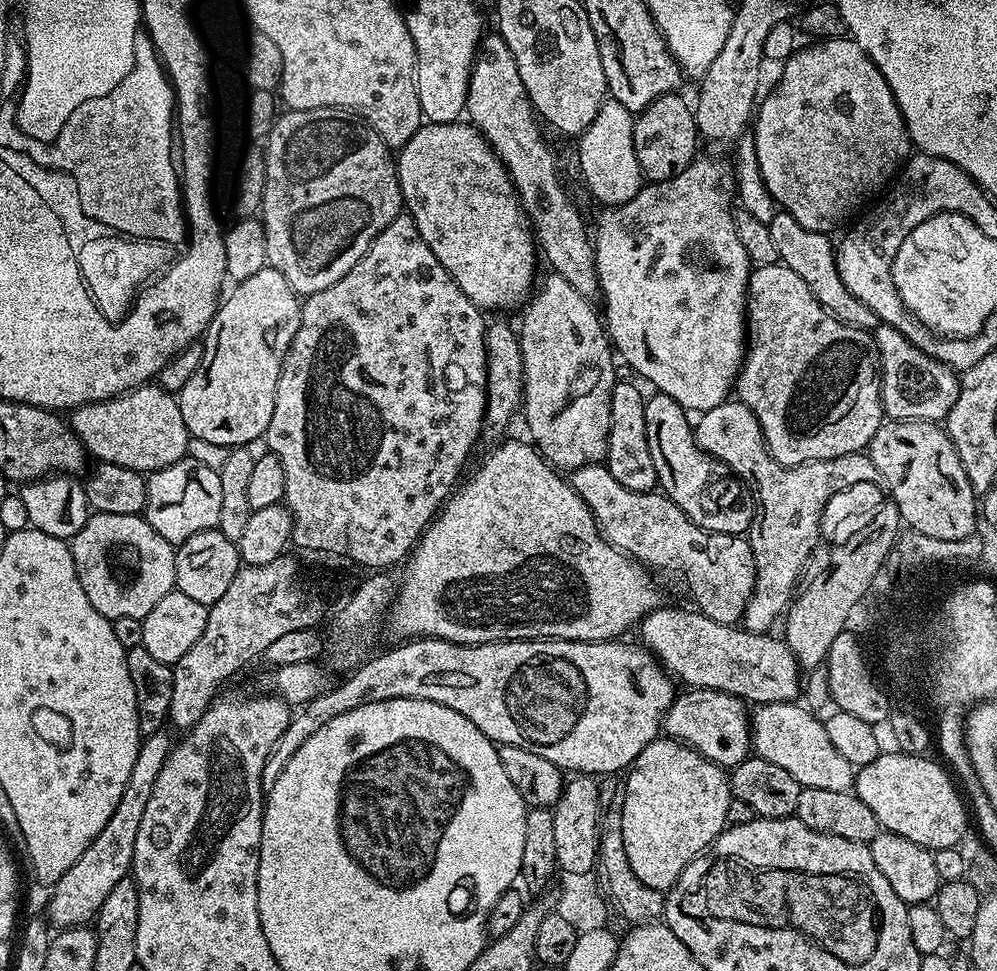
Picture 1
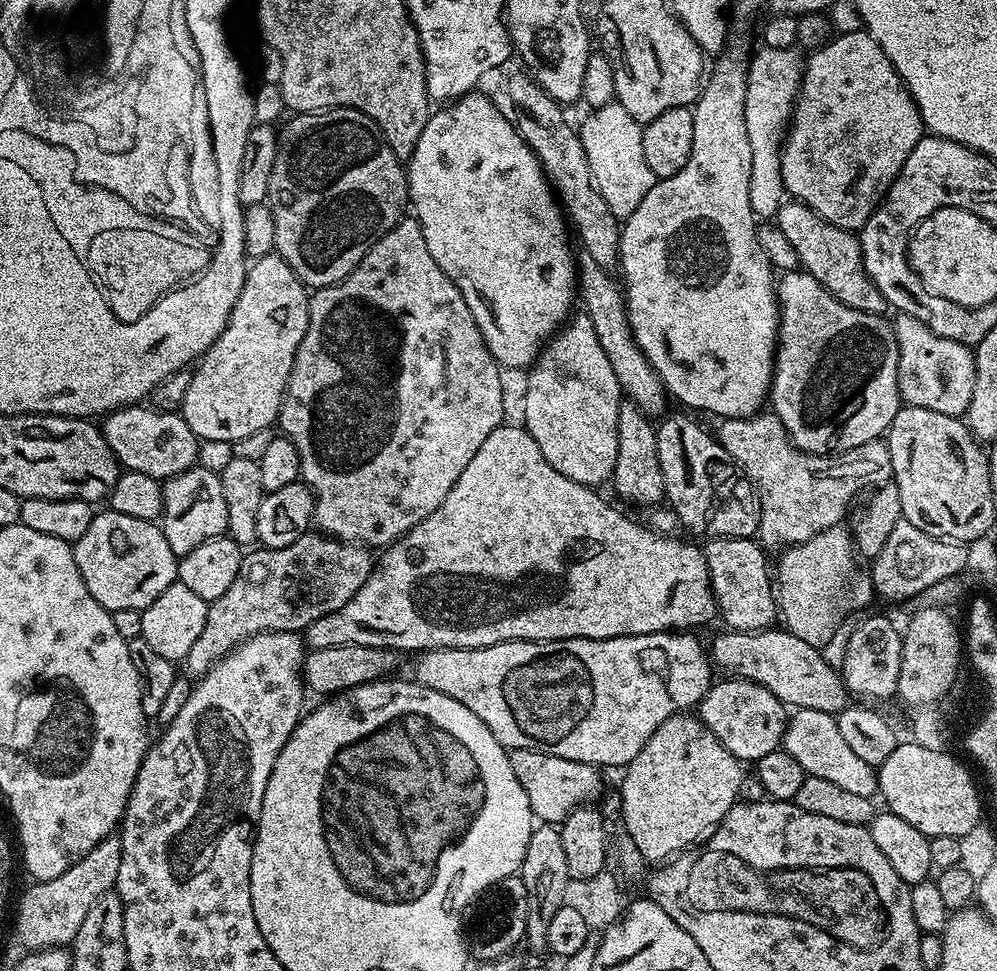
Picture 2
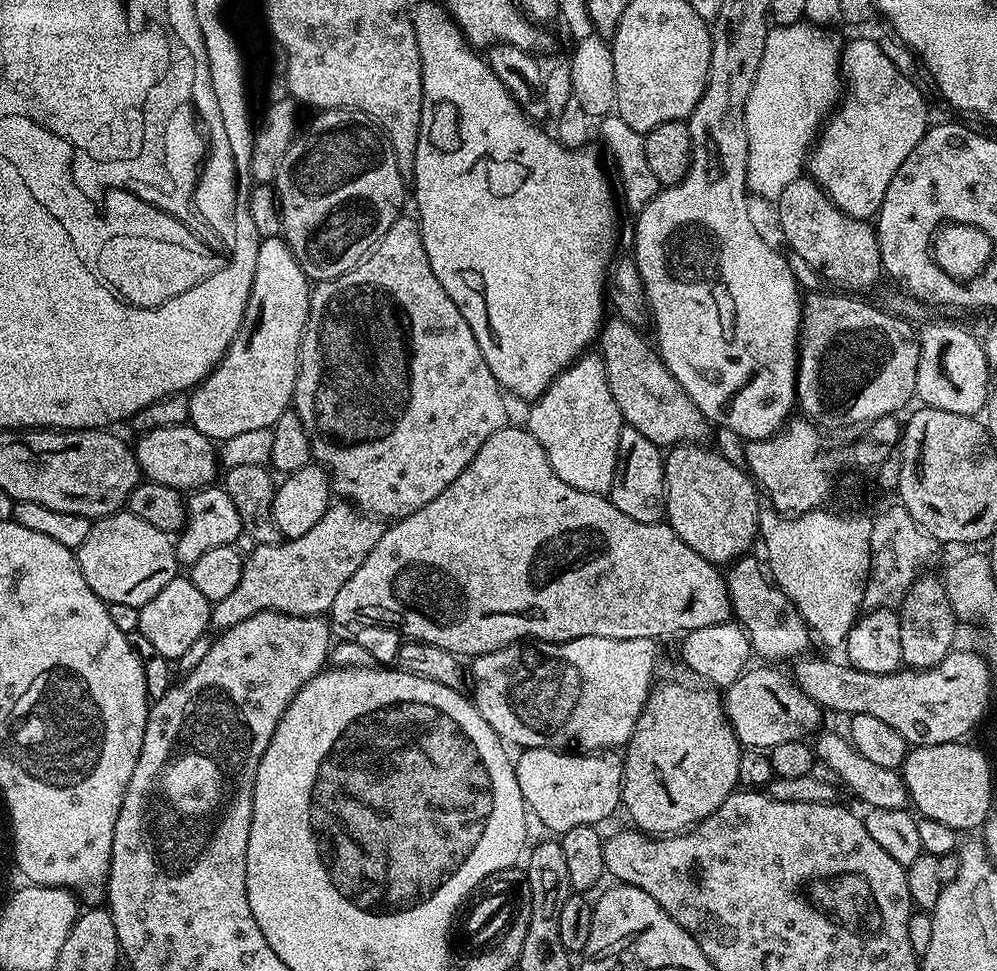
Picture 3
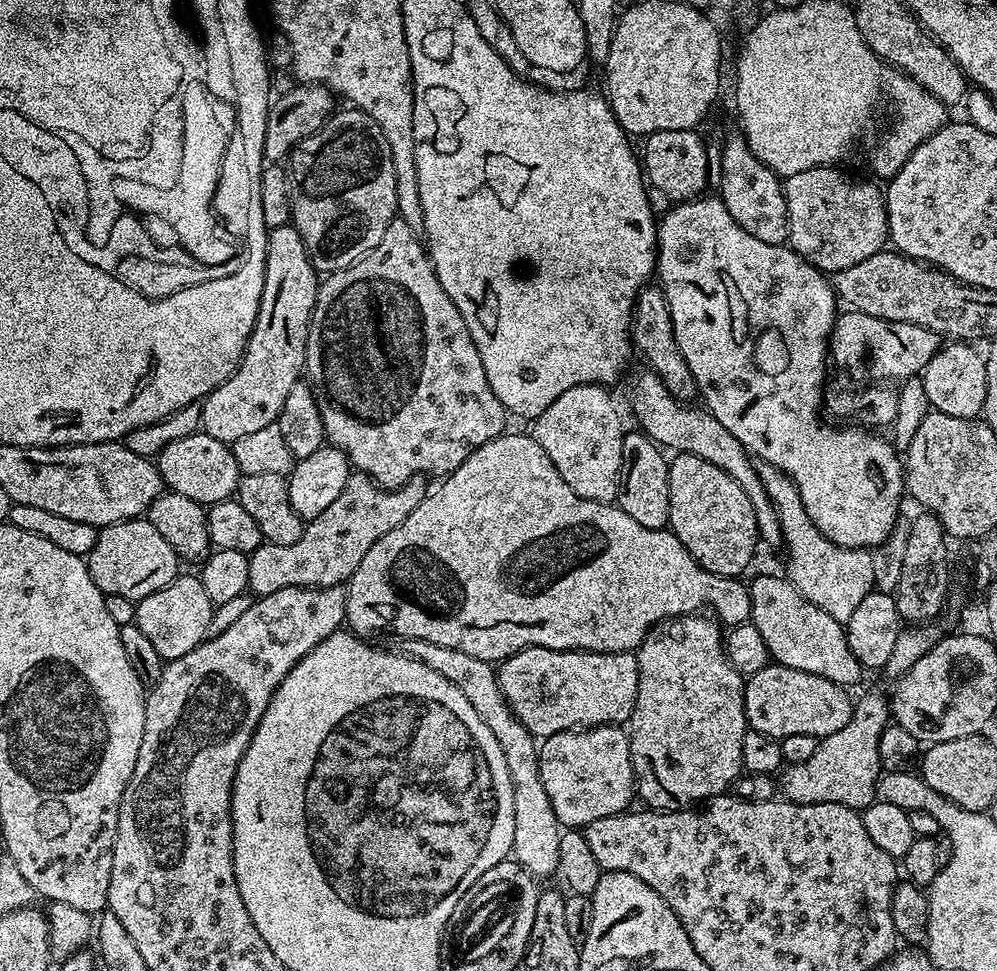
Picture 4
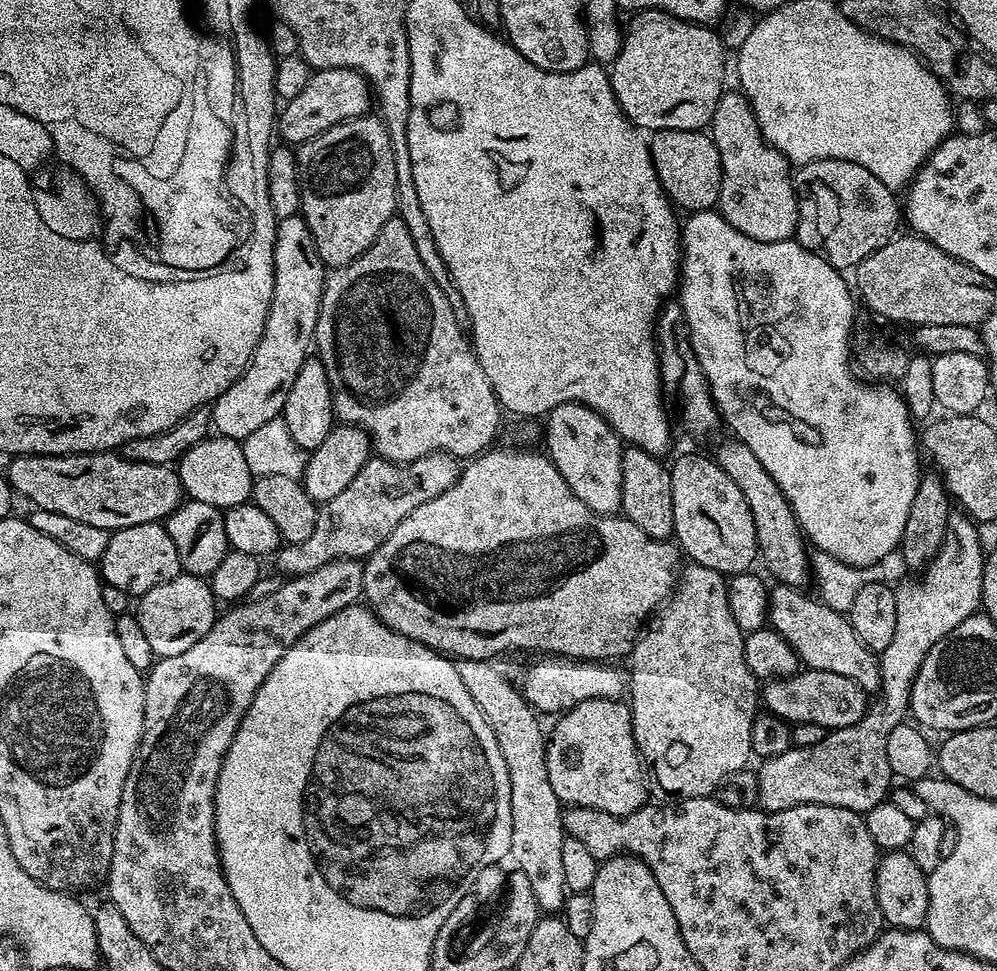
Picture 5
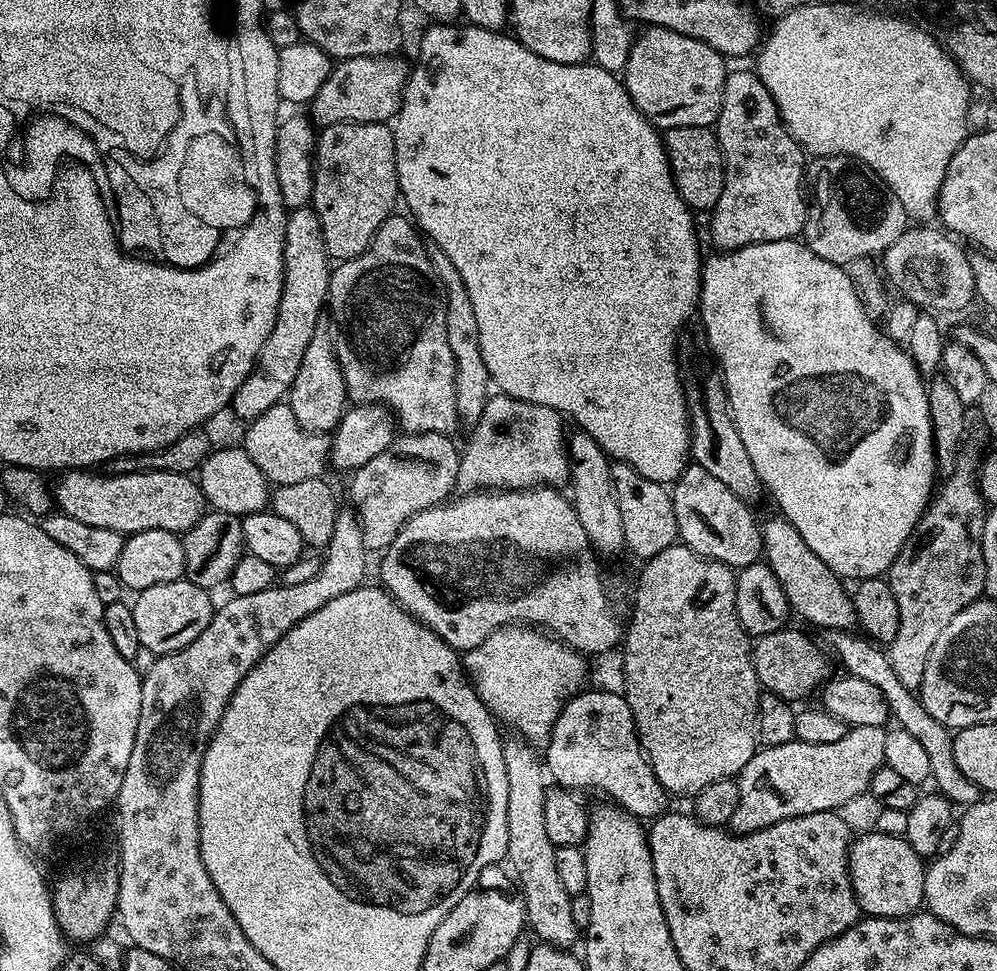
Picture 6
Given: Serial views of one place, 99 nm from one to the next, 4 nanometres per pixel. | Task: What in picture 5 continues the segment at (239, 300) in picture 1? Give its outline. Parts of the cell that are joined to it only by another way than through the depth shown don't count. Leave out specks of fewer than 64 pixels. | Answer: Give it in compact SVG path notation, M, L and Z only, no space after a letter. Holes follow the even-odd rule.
M297 214L279 221L276 226L276 245L274 246L274 294L266 318L266 326L262 330L262 338L252 355L252 363L246 366L243 374L211 405L212 422L219 435L243 442L258 427L283 413L286 394L290 386L294 386L294 378L298 378L298 370L302 370L302 362L309 359L310 349L314 344L325 279L324 259L318 254L316 243L310 234L310 226L303 215Z

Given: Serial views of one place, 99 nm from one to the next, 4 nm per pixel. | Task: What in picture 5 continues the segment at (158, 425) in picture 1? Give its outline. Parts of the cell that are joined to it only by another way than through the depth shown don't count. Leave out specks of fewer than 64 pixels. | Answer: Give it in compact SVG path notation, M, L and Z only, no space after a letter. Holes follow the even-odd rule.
M219 434L209 435L207 440L198 442L198 446L190 446L178 462L180 485L184 487L187 499L206 502L221 510L249 503L254 477L246 464L243 448L241 441Z

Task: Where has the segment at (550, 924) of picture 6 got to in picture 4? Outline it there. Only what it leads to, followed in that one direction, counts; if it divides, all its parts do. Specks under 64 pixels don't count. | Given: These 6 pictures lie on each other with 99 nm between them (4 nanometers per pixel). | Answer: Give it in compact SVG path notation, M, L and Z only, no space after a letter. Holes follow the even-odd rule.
M405 639L403 644L403 651L407 655L426 666L430 666L430 670L438 670L438 674L442 674L442 678L446 678L446 682L454 682L454 686L458 686L458 690L462 690L462 694L466 694L466 702L470 702L470 706L474 706L478 718L482 718L482 722L486 722L486 726L490 726L490 734L494 734L494 738L498 738L498 746L502 746L502 754L506 758L506 770L510 770L510 782L514 790L514 842L512 843L511 855L516 863L523 866L532 876L537 878L555 877L557 875L558 842L560 841L562 825L554 814L554 808L550 806L550 798L546 795L546 788L542 786L540 749L537 737L533 736L530 730L526 730L526 726L522 726L522 722L510 710L510 706L500 689L497 669L487 660L474 658L474 654L462 654L462 650L454 650L450 646L438 646L434 642L409 639Z

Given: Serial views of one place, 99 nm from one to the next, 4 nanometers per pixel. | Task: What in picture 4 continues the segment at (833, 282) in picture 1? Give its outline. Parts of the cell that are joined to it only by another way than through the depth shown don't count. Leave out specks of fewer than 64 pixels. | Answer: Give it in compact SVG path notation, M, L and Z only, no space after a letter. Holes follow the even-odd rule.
M821 166L811 168L810 170L802 170L802 174L794 174L787 177L783 181L784 197L786 198L786 214L788 215L788 239L793 252L797 252L802 259L813 264L815 268L819 268L825 274L833 274L838 271L845 271L848 267L858 266L860 262L865 262L866 258L871 255L876 255L879 252L885 251L886 245L889 243L890 237L888 234L888 205L886 203L885 193L876 184L867 184L864 180L851 180L844 172L839 172L839 167L836 166Z

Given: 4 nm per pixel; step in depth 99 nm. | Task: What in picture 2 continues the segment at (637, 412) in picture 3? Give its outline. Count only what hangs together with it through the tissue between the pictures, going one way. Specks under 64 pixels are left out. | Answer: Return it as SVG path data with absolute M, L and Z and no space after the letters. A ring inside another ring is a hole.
M585 254L579 257L577 287L579 299L581 301L584 299L582 312L590 318L590 326L594 326L594 334L598 334L598 342L602 350L606 350L606 358L610 358L610 367L614 369L614 378L618 378L621 393L631 403L637 404L649 418L656 418L665 411L663 408L670 404L670 397L664 383L660 381L634 338L628 321L626 297L621 285L617 281L616 284L612 281L612 275L609 269L598 266L594 258Z

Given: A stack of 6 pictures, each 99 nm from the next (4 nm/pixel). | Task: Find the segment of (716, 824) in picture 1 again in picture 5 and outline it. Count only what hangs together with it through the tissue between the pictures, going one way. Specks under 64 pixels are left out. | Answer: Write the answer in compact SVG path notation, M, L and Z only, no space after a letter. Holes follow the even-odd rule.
M691 562L685 563L679 569L678 579L674 585L674 591L658 611L647 621L646 631L637 639L632 647L630 661L632 660L632 676L630 672L630 707L632 710L632 733L636 739L636 749L640 751L640 759L647 769L646 776L650 781L650 788L665 801L689 800L690 798L702 798L712 796L727 781L735 776L738 770L749 767L753 759L751 748L751 728L758 715L758 681L756 676L746 666L744 657L745 633L740 631L738 622L734 622L734 614L730 614L730 602L728 601L728 580L724 573L718 570L710 570L710 566L702 566Z

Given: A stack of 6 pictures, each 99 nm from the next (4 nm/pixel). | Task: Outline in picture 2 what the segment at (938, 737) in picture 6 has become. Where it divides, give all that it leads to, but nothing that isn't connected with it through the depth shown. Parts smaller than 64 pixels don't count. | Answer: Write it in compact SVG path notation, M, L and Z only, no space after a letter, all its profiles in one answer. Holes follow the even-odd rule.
M717 536L705 544L708 545L703 545L702 551L710 570L719 619L724 619L733 632L758 632L769 627L777 619L778 607L773 589L768 589L770 570L768 574L765 549L746 536Z

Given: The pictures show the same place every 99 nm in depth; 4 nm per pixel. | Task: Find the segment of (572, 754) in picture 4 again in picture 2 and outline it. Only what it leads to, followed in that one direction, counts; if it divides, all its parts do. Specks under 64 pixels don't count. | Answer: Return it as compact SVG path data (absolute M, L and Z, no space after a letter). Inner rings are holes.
M525 748L511 749L508 757L510 766L514 766L514 778L522 782L522 790L526 790L526 798L530 798L530 810L537 821L559 826L575 808L591 805L601 799L600 776L602 772L592 764L570 762L554 754Z

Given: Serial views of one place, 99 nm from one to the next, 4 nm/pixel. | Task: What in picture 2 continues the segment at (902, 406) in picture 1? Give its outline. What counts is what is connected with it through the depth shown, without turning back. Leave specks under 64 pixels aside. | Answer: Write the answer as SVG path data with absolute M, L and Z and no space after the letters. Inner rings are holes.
M897 315L891 321L898 342L898 390L907 407L938 410L938 414L963 417L974 394L976 358L973 349L962 342L942 338L918 318Z

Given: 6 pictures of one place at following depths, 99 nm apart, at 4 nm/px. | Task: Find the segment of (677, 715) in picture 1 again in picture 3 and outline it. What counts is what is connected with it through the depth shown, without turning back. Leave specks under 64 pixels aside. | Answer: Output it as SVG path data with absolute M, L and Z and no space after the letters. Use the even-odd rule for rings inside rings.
M776 666L749 667L723 693L724 713L745 749L770 750L782 742L804 740L821 731L822 709L796 685L791 675L783 676Z

